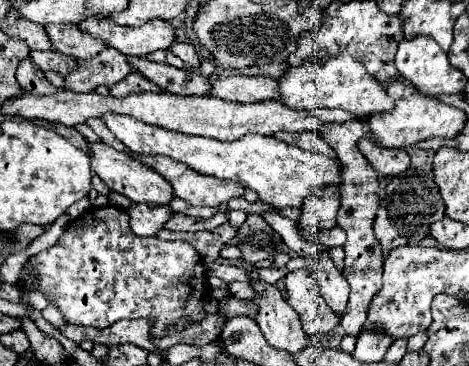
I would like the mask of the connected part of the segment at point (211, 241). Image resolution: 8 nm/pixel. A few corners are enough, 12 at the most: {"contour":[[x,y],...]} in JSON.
{"contour":[[229,222],[205,232],[161,230],[161,240],[189,242],[205,264],[237,234]]}

